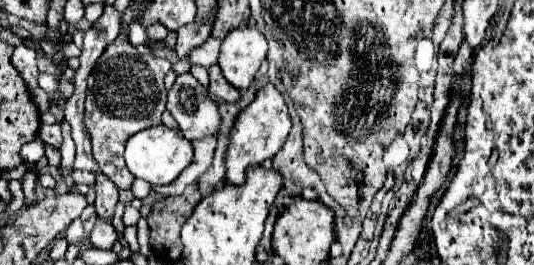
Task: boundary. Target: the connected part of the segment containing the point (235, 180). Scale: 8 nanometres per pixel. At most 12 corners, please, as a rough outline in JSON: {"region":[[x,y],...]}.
{"region":[[272,83],[240,111],[228,133],[226,181],[272,159],[290,115]]}

